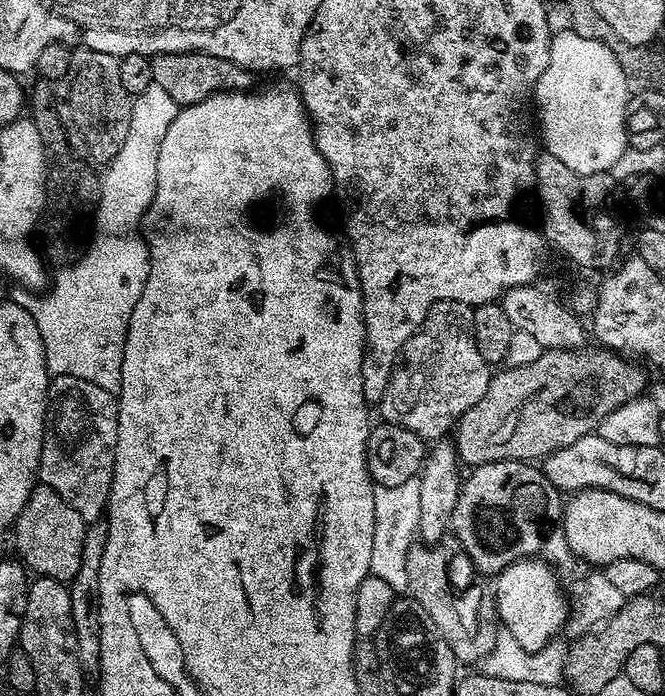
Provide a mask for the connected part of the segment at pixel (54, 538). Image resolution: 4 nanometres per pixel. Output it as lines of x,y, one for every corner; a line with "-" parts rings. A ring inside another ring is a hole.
37,483
14,525
19,559
36,576
49,576
69,582
78,572
85,529
86,522
78,510
74,510
74,506
70,506
50,486

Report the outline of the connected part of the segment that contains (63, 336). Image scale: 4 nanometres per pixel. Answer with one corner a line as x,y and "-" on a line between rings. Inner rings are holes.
154,83
134,96
126,142
122,142
116,164
108,172
108,184
104,184
104,204
100,204
100,225
92,252
80,264
59,269
47,290
39,294
28,290
15,293
16,303
32,315
38,326
52,376
86,378
86,382
94,382
102,390
119,393
130,314
134,314
134,306
142,298
142,286
148,277
148,245
142,239
142,225
156,189
158,150
176,117
172,113
174,105
174,98

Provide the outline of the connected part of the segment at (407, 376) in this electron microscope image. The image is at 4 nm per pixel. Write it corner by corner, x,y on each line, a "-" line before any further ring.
440,300
430,306
422,326
406,341
403,353
392,369
390,386
386,386
386,394
382,394
378,405
381,421
398,424
418,434
425,442
435,442
445,437
460,415
470,410
470,406
474,406
482,394
486,394
486,386
491,382
494,372
486,358
478,354
472,333
472,310
473,305
453,300

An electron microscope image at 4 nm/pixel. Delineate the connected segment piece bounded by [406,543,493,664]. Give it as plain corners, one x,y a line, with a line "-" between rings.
445,543
443,547
425,544
414,544
407,552
406,574
408,580
408,592
414,602
422,606
430,615
430,620
439,636
444,641
447,649
456,655
457,661
468,664
483,661
493,648
490,642
482,642
482,638
476,638
474,632
470,634
468,628
460,622
460,616
456,614
456,608
452,604
450,592
448,592
448,580
446,580
446,558
451,557
456,548
453,544

